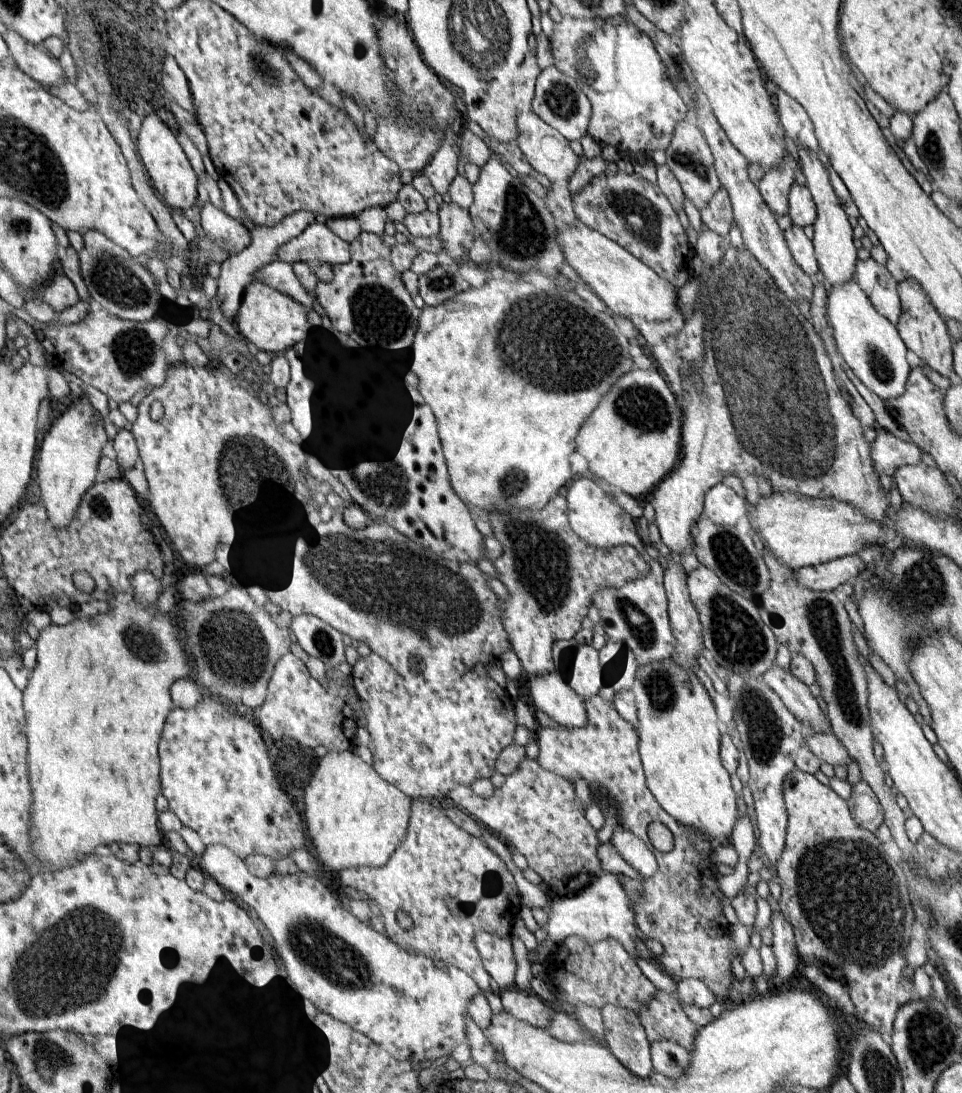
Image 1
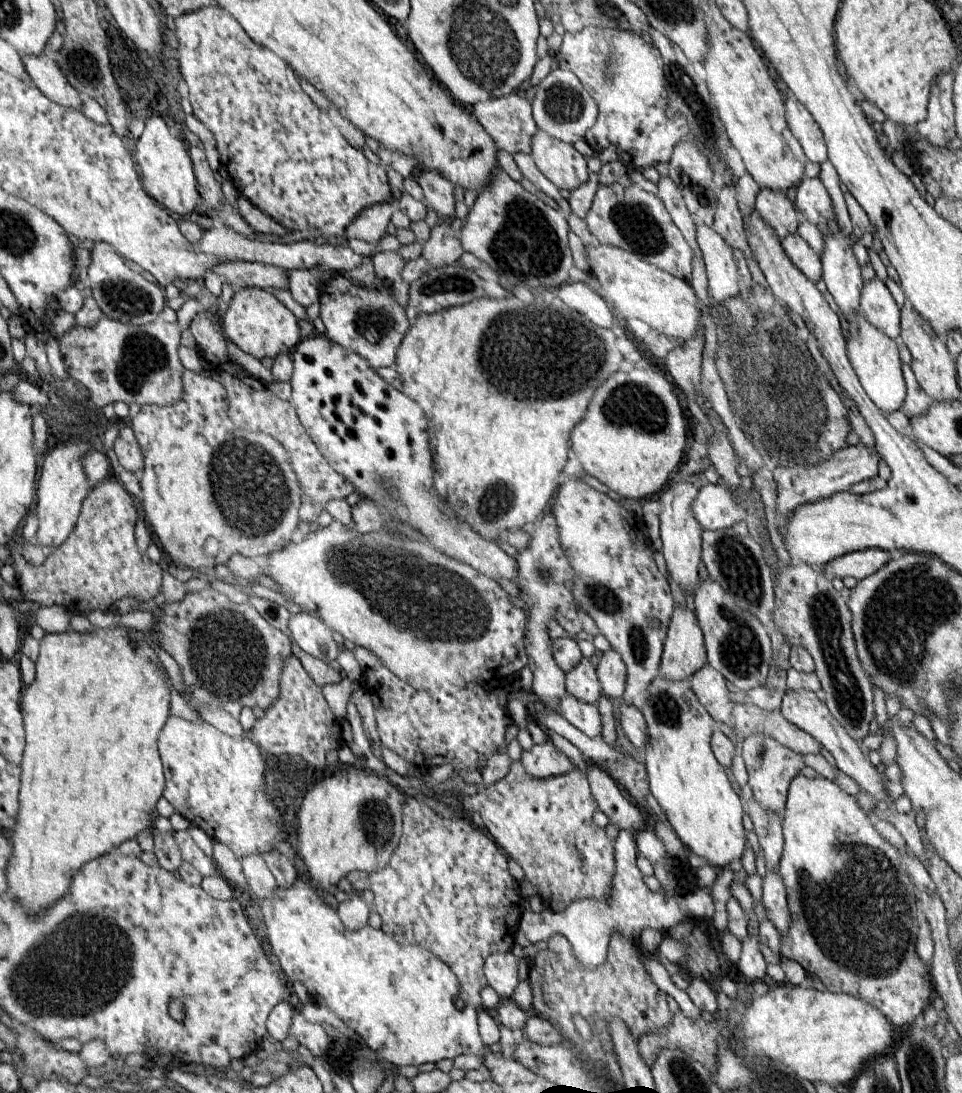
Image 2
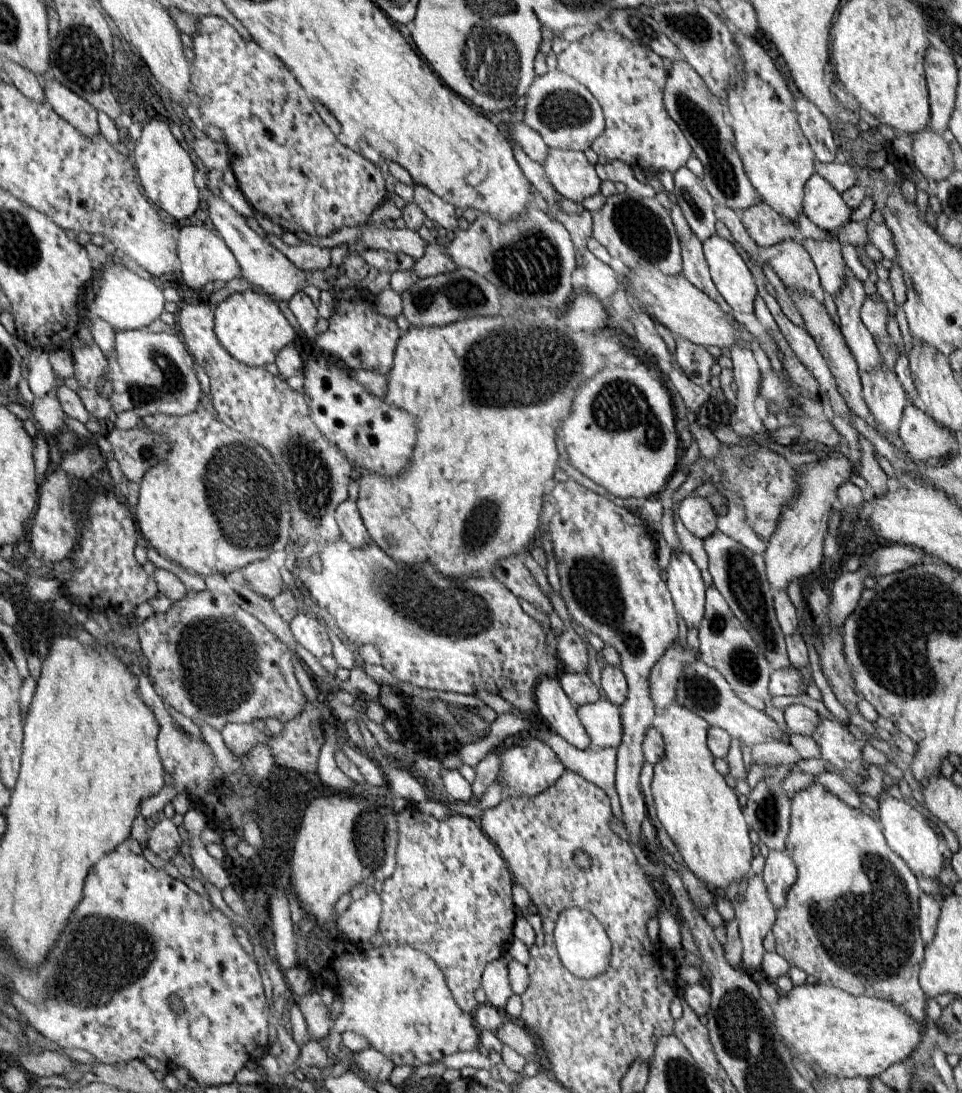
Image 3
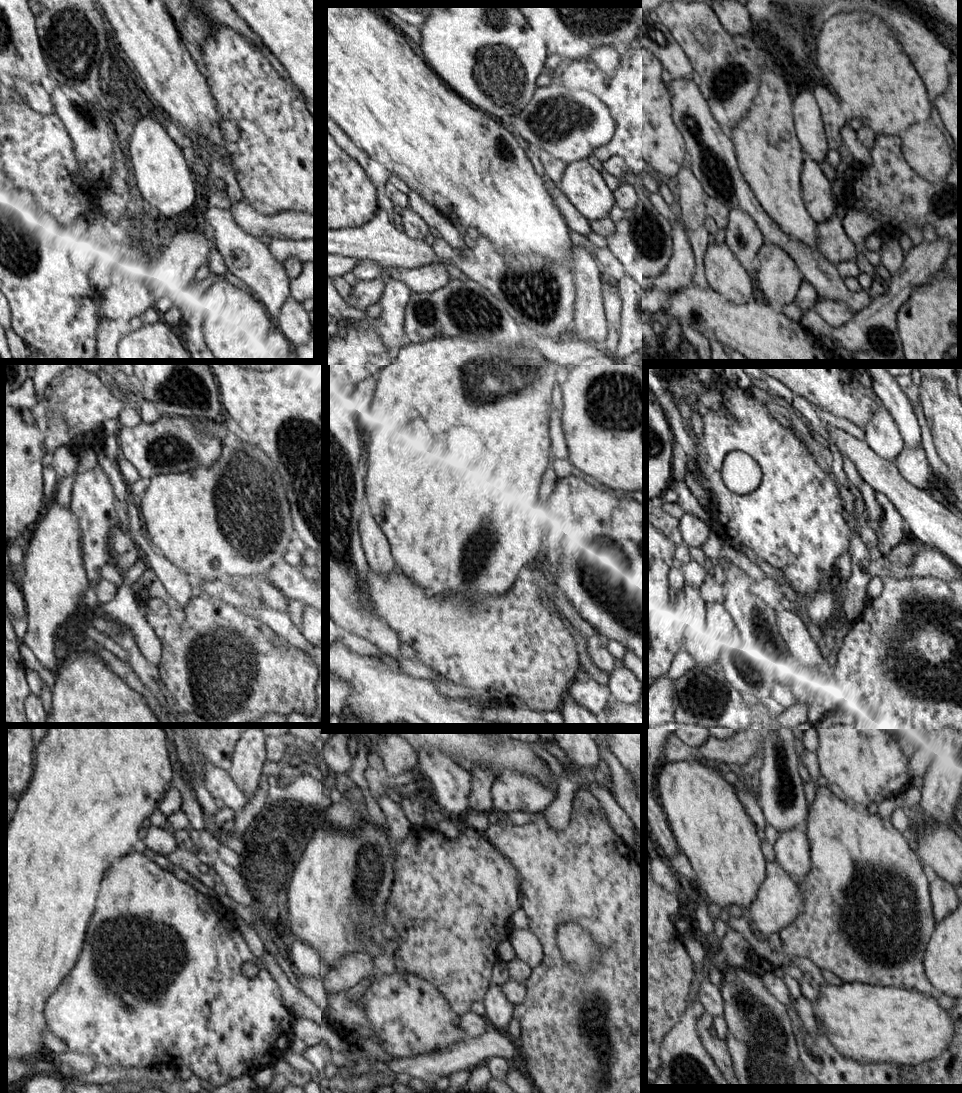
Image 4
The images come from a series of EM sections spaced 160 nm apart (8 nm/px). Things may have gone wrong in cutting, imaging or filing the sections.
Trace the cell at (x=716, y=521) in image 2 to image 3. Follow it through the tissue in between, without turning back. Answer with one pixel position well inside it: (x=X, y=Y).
(x=696, y=513)

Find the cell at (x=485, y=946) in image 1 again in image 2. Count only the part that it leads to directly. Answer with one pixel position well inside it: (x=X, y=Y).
(x=502, y=970)

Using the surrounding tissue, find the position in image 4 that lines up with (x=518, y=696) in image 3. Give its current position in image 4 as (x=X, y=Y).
(x=531, y=692)

